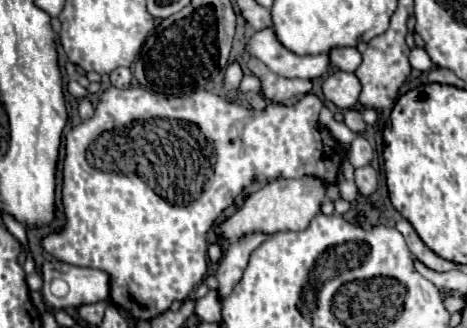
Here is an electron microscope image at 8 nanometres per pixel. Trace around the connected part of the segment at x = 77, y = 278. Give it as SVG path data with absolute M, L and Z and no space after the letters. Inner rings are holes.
M47 260L41 266L41 278L43 278L41 288L43 298L51 310L79 304L93 304L109 296L109 278L105 276L105 272L97 272L93 268L77 268L65 262ZM53 278L61 278L69 284L69 292L65 298L57 298L51 294L49 284Z

